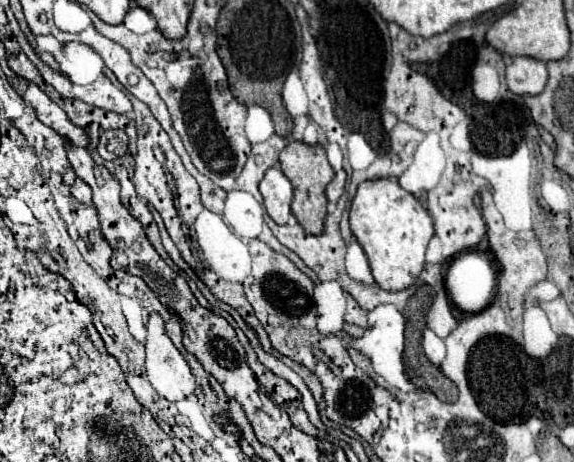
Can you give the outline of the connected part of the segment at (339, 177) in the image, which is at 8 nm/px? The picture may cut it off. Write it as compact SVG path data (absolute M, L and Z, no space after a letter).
M339 170L339 172L335 174L335 178L327 184L327 190L325 190L327 200L335 204L335 202L339 200L339 196L343 194L343 188L345 188L345 170Z

